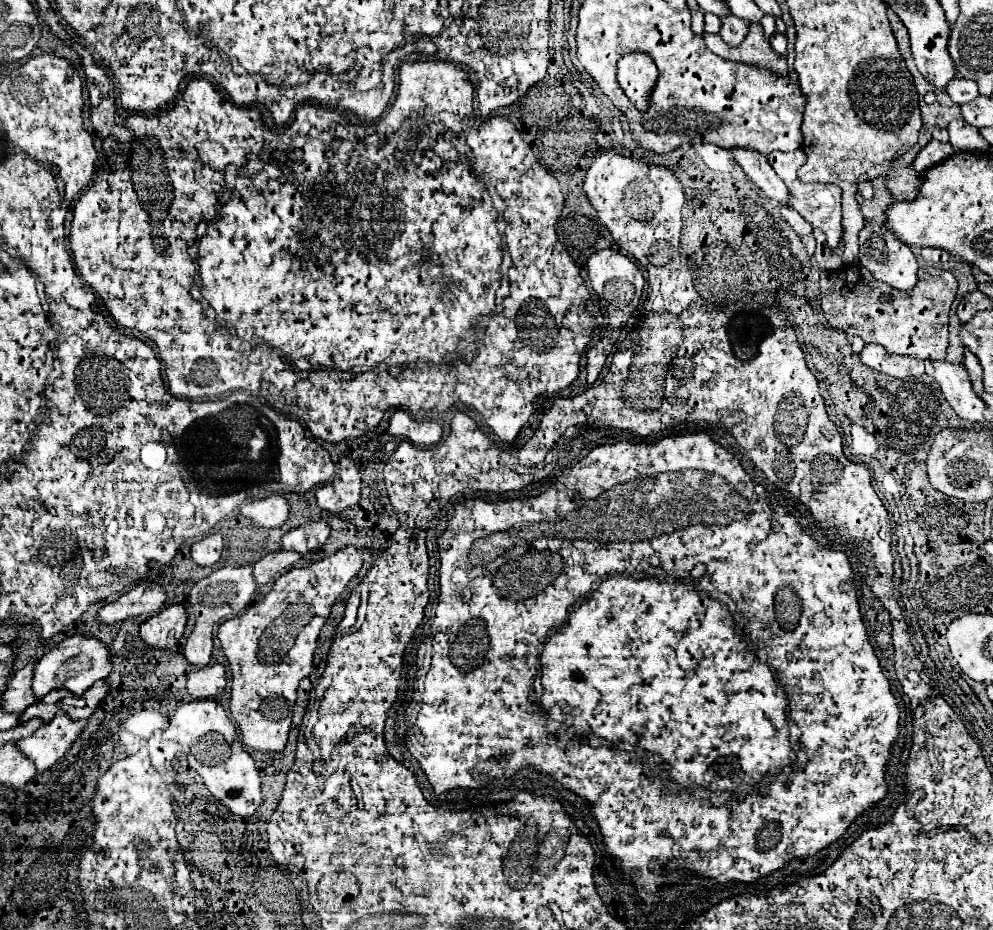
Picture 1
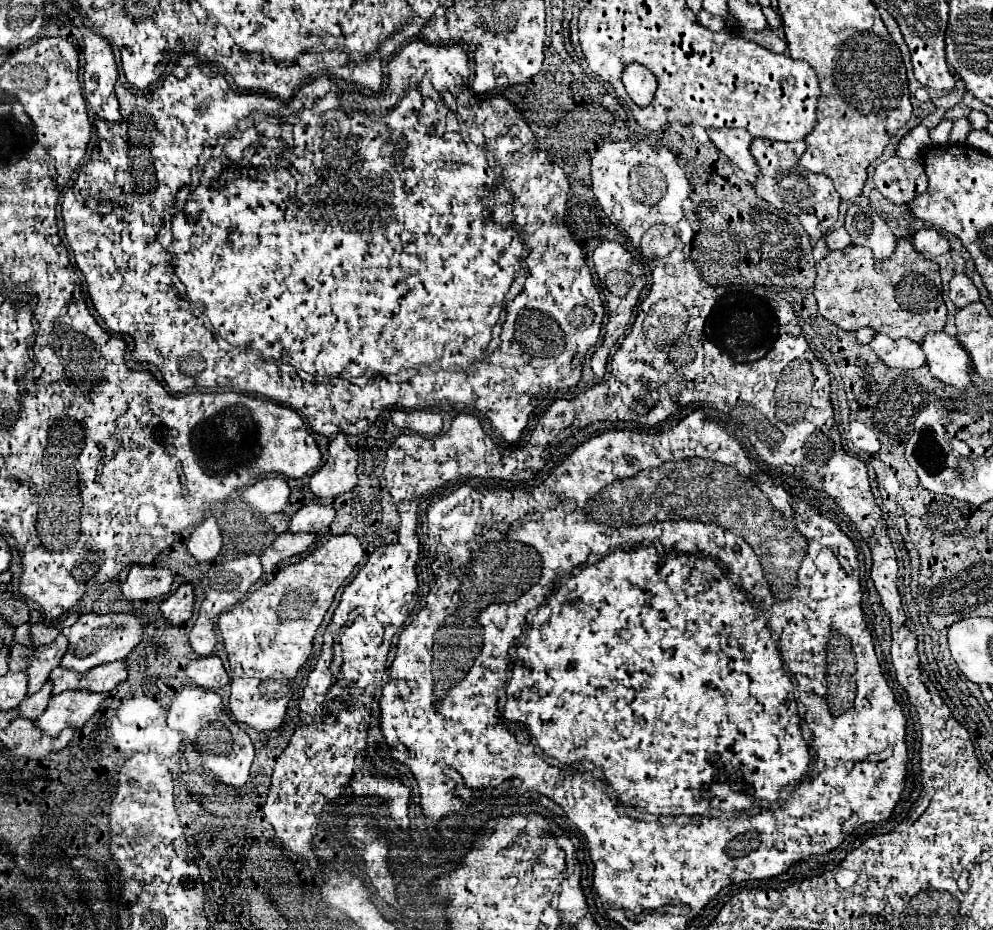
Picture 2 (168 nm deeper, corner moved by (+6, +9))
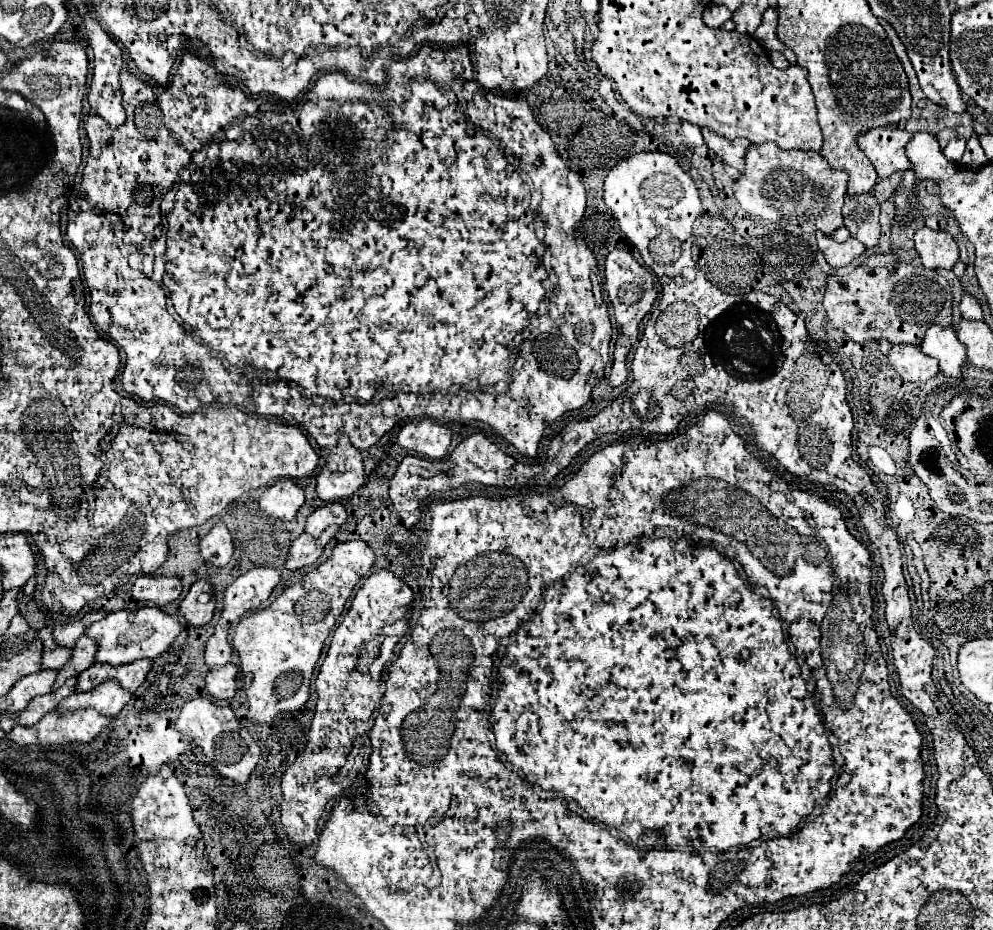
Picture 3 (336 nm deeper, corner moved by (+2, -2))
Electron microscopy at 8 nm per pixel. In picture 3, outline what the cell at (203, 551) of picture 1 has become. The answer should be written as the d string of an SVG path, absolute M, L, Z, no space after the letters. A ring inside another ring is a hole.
M214 525L210 533L200 541L200 555L214 567L224 567L232 557L232 537L226 525Z

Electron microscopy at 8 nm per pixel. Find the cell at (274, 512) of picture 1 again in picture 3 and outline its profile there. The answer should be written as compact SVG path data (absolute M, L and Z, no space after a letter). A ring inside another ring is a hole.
M290 479L278 481L272 487L268 487L258 501L262 511L282 521L294 519L302 503L304 503L304 491Z

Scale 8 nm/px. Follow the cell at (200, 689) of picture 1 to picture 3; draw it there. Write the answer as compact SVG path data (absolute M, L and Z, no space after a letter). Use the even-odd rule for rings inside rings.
M232 663L218 669L210 669L204 679L206 691L218 701L232 699L236 693L236 675L238 675L238 669Z

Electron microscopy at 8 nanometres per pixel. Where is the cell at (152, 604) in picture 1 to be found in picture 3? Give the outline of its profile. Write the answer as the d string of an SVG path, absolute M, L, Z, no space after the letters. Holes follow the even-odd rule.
M150 575L138 577L132 587L132 595L136 601L154 603L156 607L164 607L172 603L174 599L180 597L180 591L182 591L182 583L178 579L150 577Z

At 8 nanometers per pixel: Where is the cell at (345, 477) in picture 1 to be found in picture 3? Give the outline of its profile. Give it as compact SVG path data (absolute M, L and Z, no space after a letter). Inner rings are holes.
M342 435L316 479L316 493L322 501L332 503L354 495L362 483L364 465L360 451L350 445L350 439L346 435Z

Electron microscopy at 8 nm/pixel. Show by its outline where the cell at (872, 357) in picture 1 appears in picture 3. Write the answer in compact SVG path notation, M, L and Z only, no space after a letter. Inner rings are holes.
M894 345L888 351L888 359L904 381L920 383L920 381L928 381L938 373L938 361L924 355L914 345Z

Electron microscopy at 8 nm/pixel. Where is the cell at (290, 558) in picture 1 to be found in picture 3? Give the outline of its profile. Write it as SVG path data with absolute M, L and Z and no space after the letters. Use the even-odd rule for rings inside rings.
M331 525L318 539L314 539L314 537L310 537L310 535L306 535L306 533L302 533L302 535L290 545L290 551L288 551L288 559L286 559L284 569L294 571L294 569L300 569L300 567L312 565L312 563L317 561L318 557L322 555L324 546L335 536L338 530L338 526Z

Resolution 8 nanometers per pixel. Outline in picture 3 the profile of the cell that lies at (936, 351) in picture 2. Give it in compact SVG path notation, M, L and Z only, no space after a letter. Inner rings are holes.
M932 325L920 343L922 353L938 359L940 371L948 377L960 377L960 367L966 363L966 349L952 327Z

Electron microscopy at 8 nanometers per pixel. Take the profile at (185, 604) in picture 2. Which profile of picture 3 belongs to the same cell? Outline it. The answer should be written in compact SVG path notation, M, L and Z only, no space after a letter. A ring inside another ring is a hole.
M200 579L196 581L188 595L182 599L180 603L180 609L178 613L188 621L188 625L194 625L194 627L200 627L200 625L206 625L210 619L212 619L212 613L214 613L214 599L210 599L208 603L200 603L198 597L202 593L212 593L212 585L206 581L206 579Z

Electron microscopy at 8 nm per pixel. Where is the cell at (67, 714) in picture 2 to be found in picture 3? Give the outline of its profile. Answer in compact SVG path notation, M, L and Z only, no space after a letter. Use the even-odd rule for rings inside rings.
M106 681L88 693L72 693L70 697L62 699L58 705L58 713L78 711L78 709L96 709L104 717L114 717L120 709L130 701L130 693L118 687L116 681Z

